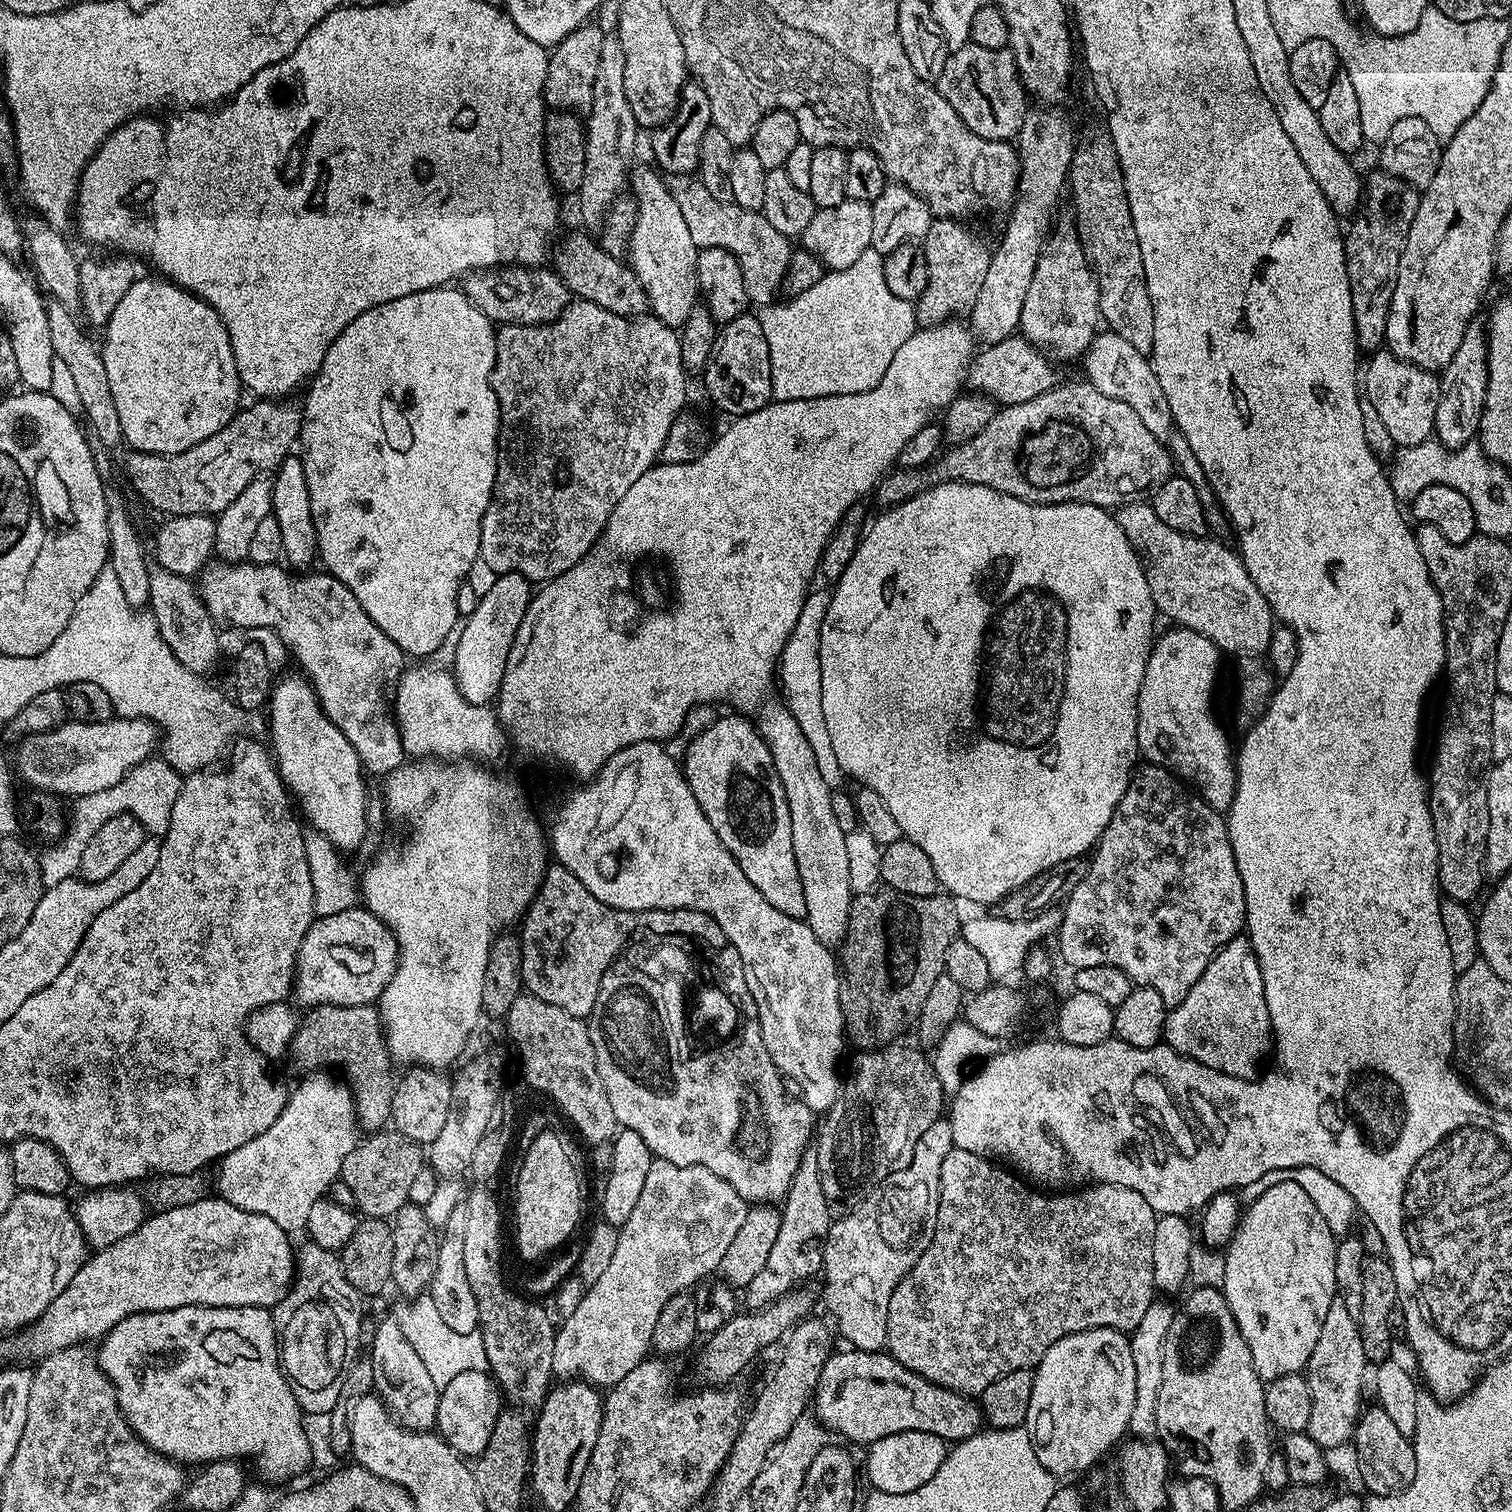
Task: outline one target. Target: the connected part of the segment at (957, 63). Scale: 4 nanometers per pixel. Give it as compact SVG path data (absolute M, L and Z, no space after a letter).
M963 44L949 55L942 66L942 74L934 81L942 98L954 106L962 122L974 134L987 140L1015 141L1022 130L1022 122L1030 111L1029 93L1024 91L1016 59L1009 47L986 50L986 46Z

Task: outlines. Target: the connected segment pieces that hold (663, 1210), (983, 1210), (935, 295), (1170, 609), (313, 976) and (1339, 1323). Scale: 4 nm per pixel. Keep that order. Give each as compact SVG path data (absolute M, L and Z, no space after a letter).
M653 1159L649 1172L646 1173L646 1183L642 1186L642 1195L638 1197L638 1206L634 1206L630 1218L626 1218L626 1222L619 1225L618 1231L618 1250L614 1250L614 1258L610 1262L610 1266L603 1272L602 1278L591 1281L587 1285L582 1302L578 1304L578 1310L574 1310L574 1314L570 1314L570 1318L566 1318L556 1329L556 1341L554 1342L554 1358L552 1359L552 1375L556 1378L576 1378L593 1385L611 1386L622 1382L622 1378L626 1378L626 1374L630 1374L630 1370L634 1370L634 1366L638 1366L640 1361L649 1355L652 1348L652 1335L654 1334L654 1322L658 1322L658 1314L662 1314L662 1306L666 1306L666 1302L670 1302L670 1298L674 1298L679 1292L688 1292L691 1284L699 1285L703 1276L708 1276L711 1272L715 1273L722 1262L722 1254L726 1254L726 1250L730 1247L730 1241L734 1238L734 1234L738 1234L742 1222L746 1222L746 1214L750 1205L748 1201L741 1196L736 1195L734 1186L730 1186L730 1182L726 1182L722 1178L718 1178L718 1174L714 1174L710 1170L706 1170L697 1164L690 1166L674 1166L674 1162L666 1162L665 1160Z
M953 1147L952 1152L946 1154L940 1171L940 1205L936 1215L936 1233L928 1243L928 1249L920 1255L918 1262L900 1279L898 1286L890 1294L886 1318L886 1351L914 1374L943 1388L976 1398L986 1390L986 1386L1014 1370L1035 1369L1046 1350L1050 1350L1050 1346L1066 1334L1091 1328L1116 1328L1119 1332L1128 1334L1138 1326L1138 1322L1142 1322L1142 1317L1146 1315L1146 1310L1154 1299L1153 1245L1158 1213L1150 1206L1150 1202L1146 1202L1146 1198L1142 1198L1138 1190L1130 1190L1117 1184L1093 1183L1079 1190L1065 1191L1068 1192L1065 1196L1043 1196L1042 1193L1035 1192L1040 1190L1027 1186L1032 1187L1019 1175L989 1160L987 1156L970 1154L970 1150L958 1147Z
M936 218L933 219L930 230L926 230L922 247L926 254L928 281L926 290L914 304L916 318L921 325L942 324L946 320L959 317L959 312L967 313L978 298L978 290L982 290L986 270L990 270L993 249L987 248L964 226L958 220Z
M1148 502L1121 504L1114 515L1140 557L1146 582L1150 582L1152 603L1163 619L1165 616L1173 625L1204 635L1224 654L1236 652L1241 657L1267 653L1274 629L1272 607L1233 549L1231 552L1220 540L1170 530Z
M363 906L313 919L298 946L294 996L308 1004L304 1006L309 1009L320 1004L347 1008L371 1005L392 980L399 958L400 947L396 944L395 933Z
M1336 1297L1326 1312L1317 1345L1304 1371L1312 1400L1306 1431L1320 1448L1330 1450L1334 1446L1348 1444L1355 1435L1356 1424L1362 1414L1360 1406L1366 1376L1366 1354L1368 1348L1357 1319L1350 1314L1345 1302Z

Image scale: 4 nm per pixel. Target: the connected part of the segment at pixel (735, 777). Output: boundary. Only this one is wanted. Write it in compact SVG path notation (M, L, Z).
M740 714L728 715L732 716L724 716L721 720L716 720L713 724L706 725L689 742L688 749L684 752L684 760L682 756L684 778L694 794L698 806L702 808L702 814L706 814L710 826L714 826L714 834L718 834L722 846L726 846L726 850L730 850L730 854L738 862L738 866L742 866L742 874L746 874L746 878L750 878L750 882L754 882L754 886L758 886L758 894L762 894L762 898L766 898L766 902L770 902L770 906L774 906L774 910L782 910L782 914L790 914L790 918L804 920L804 915L806 914L806 894L802 894L802 878L798 878L798 862L794 858L794 842L792 841L792 831L790 830L790 810L786 806L786 798L780 785L780 779L776 776L776 769L772 767L767 751L761 750L755 756L750 749L744 748L744 744L752 744L755 740L758 740L758 732L755 732L751 724L746 721L749 719Z

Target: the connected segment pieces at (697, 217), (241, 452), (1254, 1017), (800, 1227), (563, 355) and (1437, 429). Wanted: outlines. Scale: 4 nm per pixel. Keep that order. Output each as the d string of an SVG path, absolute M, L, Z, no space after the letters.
M696 178L685 179L681 184L684 185L680 189L675 189L675 197L698 249L721 248L734 254L738 266L742 266L742 282L746 282L749 301L756 306L773 303L773 289L787 260L786 238L766 222L763 211L746 210L727 200L714 198Z
M262 398L253 401L248 408L239 409L230 422L212 434L210 438L174 455L158 455L150 452L129 451L124 460L124 470L137 494L154 509L166 516L217 516L226 506L234 502L239 494L259 474L275 471L282 465L284 457L293 451L303 424L303 411L282 400Z
M1247 935L1236 936L1224 948L1216 953L1215 958L1206 966L1202 978L1190 986L1190 994L1182 998L1177 1008L1171 1009L1163 1029L1163 1043L1178 1054L1210 1066L1210 1070L1221 1072L1224 1076L1233 1076L1239 1080L1255 1080L1261 1071L1260 1063L1264 1055L1269 1055L1274 1044L1272 1015L1266 1002L1266 990L1262 982L1262 970L1252 949L1252 941Z
M809 1148L799 1160L798 1170L791 1179L788 1195L780 1208L782 1226L778 1229L778 1238L766 1258L766 1266L750 1282L746 1295L753 1309L762 1309L782 1298L787 1292L803 1285L812 1275L819 1273L824 1266L824 1239L832 1226L834 1214L826 1206L826 1194L823 1194L821 1171L818 1170L817 1152Z
M577 299L564 309L568 320L553 320L548 324L505 324L496 331L495 360L491 370L491 388L498 398L499 437L496 440L495 484L492 501L480 523L480 554L478 559L497 574L517 572L531 582L547 582L560 576L570 566L577 564L592 545L608 521L608 516L622 502L622 494L646 474L661 459L670 426L685 411L684 395L688 392L686 373L679 350L677 329L666 327L655 318L629 318L619 316L594 302Z
M1475 316L1467 324L1457 353L1440 374L1440 396L1433 433L1435 439L1451 451L1457 451L1467 445L1479 433L1488 378L1487 321L1483 317Z

